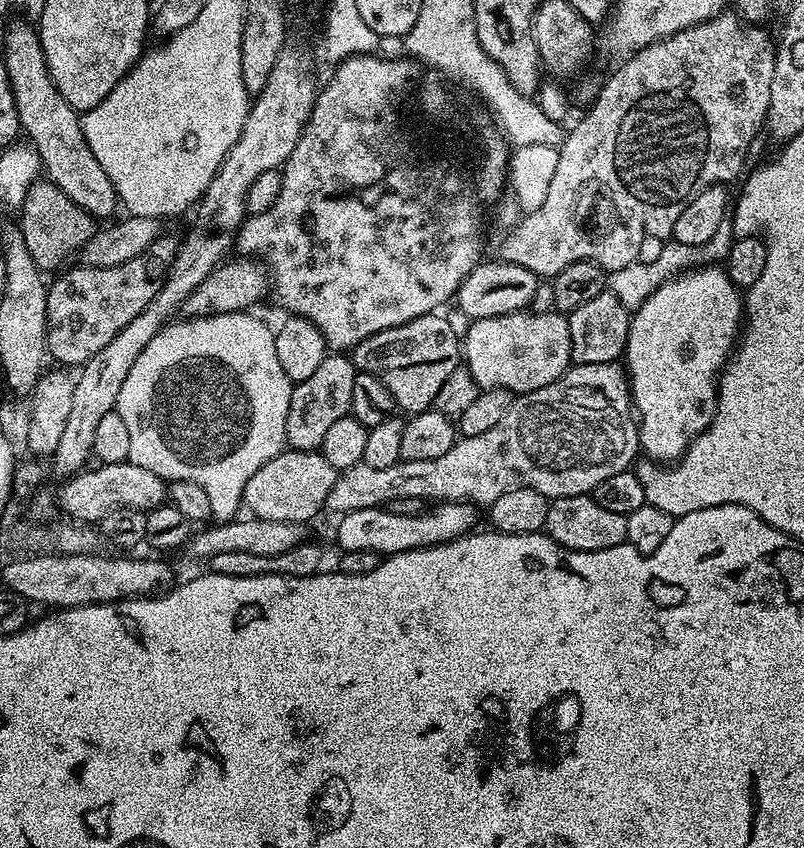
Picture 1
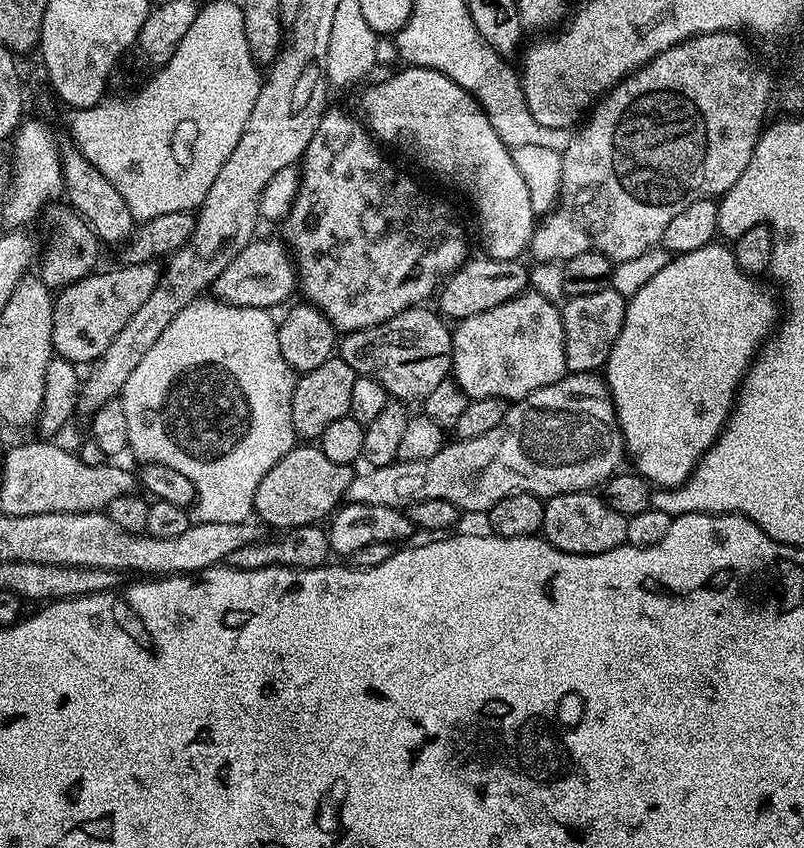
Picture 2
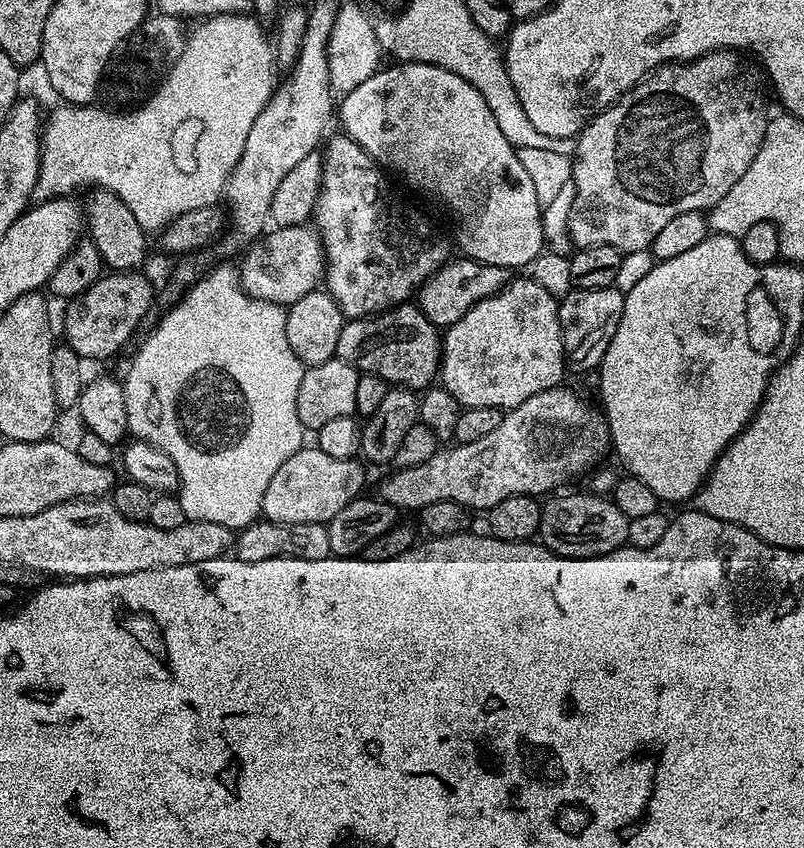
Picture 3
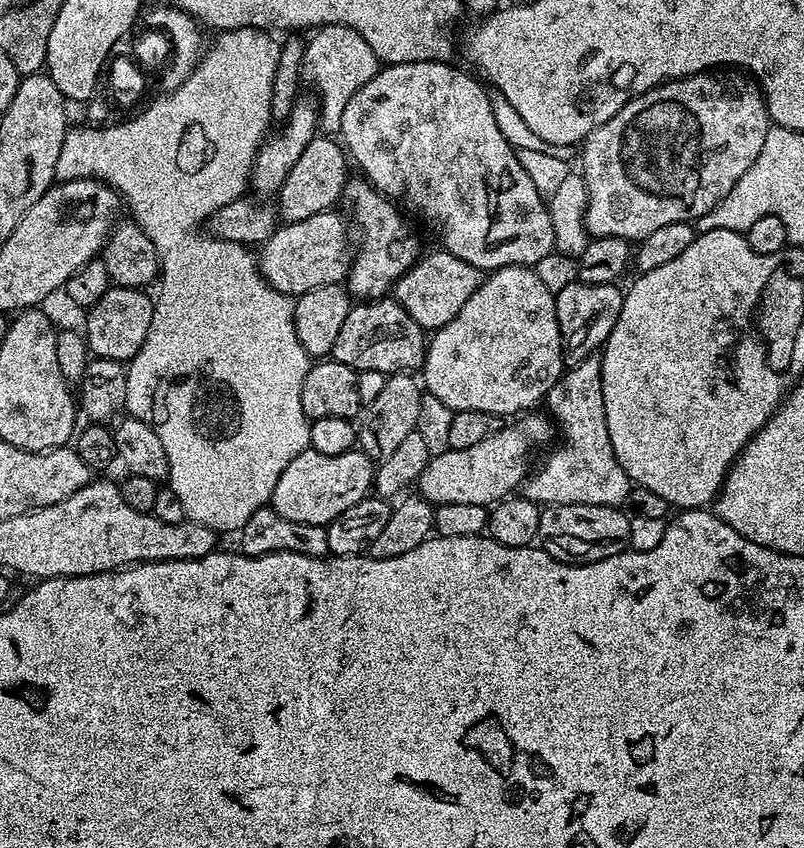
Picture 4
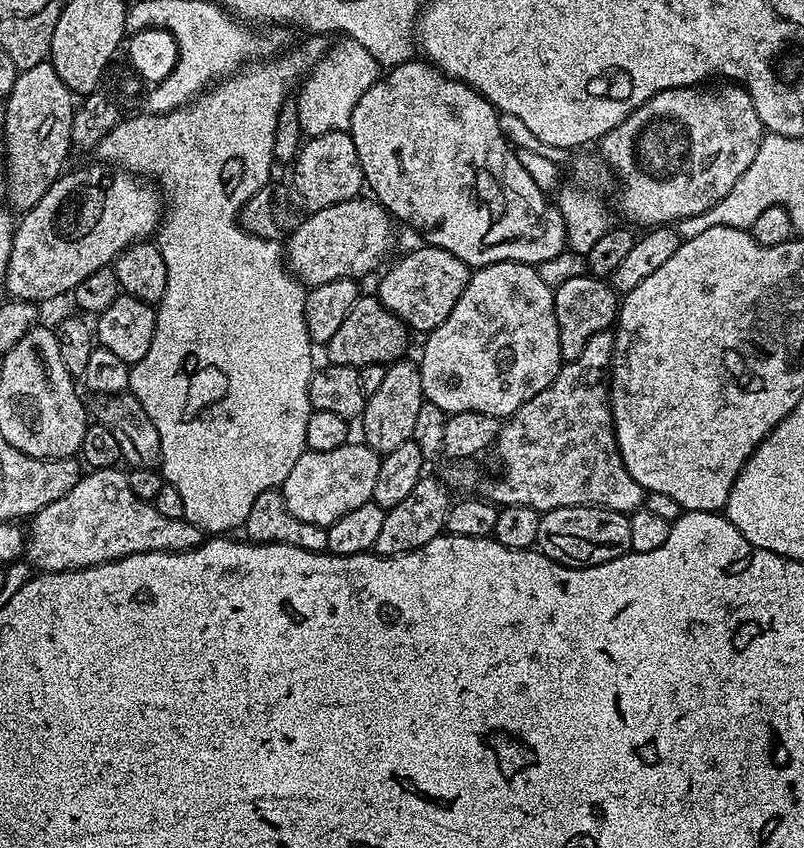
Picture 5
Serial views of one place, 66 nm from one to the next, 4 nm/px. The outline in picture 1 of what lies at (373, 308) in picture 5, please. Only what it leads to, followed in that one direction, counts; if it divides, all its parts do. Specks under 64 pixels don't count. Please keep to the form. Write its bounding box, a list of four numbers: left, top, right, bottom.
[350,314,462,414]

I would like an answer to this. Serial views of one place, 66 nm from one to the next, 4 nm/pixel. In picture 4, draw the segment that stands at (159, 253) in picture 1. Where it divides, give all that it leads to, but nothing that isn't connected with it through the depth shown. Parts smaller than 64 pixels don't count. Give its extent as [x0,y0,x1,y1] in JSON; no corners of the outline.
[82,286,154,362]

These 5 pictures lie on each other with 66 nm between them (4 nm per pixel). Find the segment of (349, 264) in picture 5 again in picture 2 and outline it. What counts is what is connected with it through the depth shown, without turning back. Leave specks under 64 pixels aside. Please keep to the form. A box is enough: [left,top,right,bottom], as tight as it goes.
[210,238,297,310]

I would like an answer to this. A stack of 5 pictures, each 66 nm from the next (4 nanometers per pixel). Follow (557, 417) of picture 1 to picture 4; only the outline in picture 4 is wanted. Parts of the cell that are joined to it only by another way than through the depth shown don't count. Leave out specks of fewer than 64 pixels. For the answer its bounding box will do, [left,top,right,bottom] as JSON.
[418,414,554,506]

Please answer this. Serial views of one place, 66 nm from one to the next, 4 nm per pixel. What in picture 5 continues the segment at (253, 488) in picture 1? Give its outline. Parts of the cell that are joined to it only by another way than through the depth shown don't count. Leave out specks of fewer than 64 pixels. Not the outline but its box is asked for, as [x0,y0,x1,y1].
[282,442,381,529]

